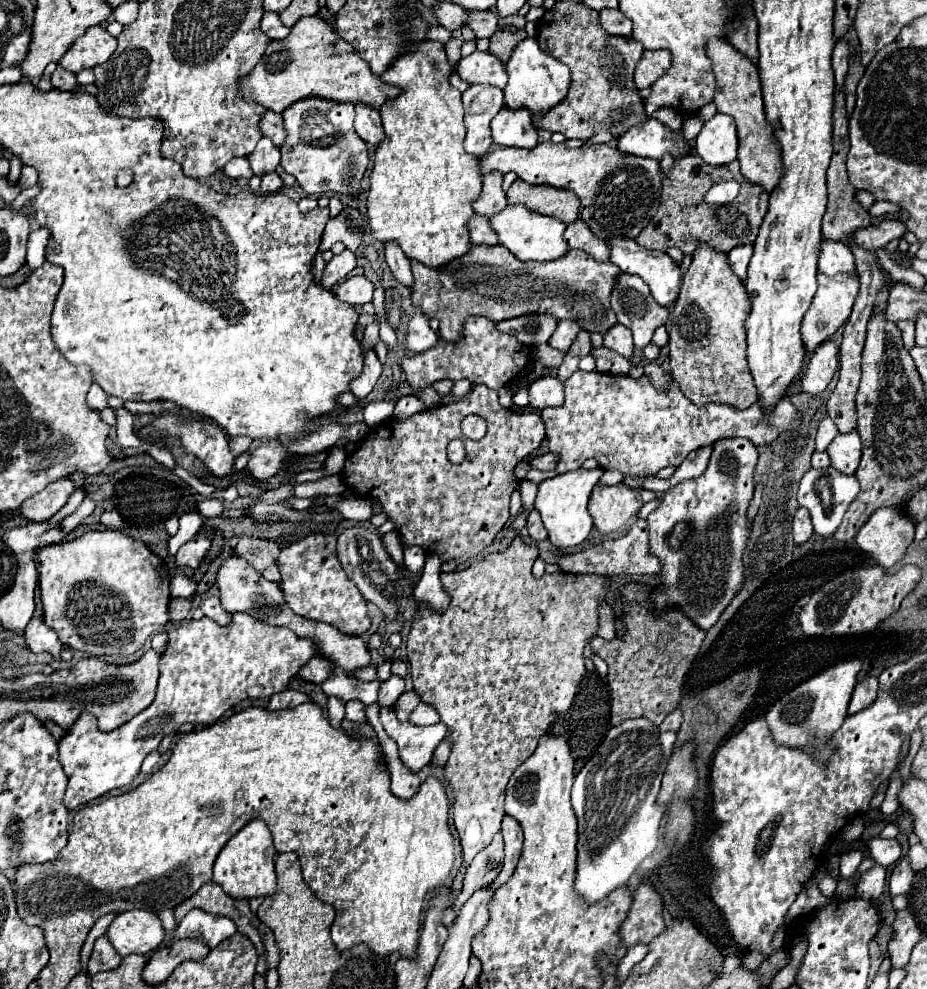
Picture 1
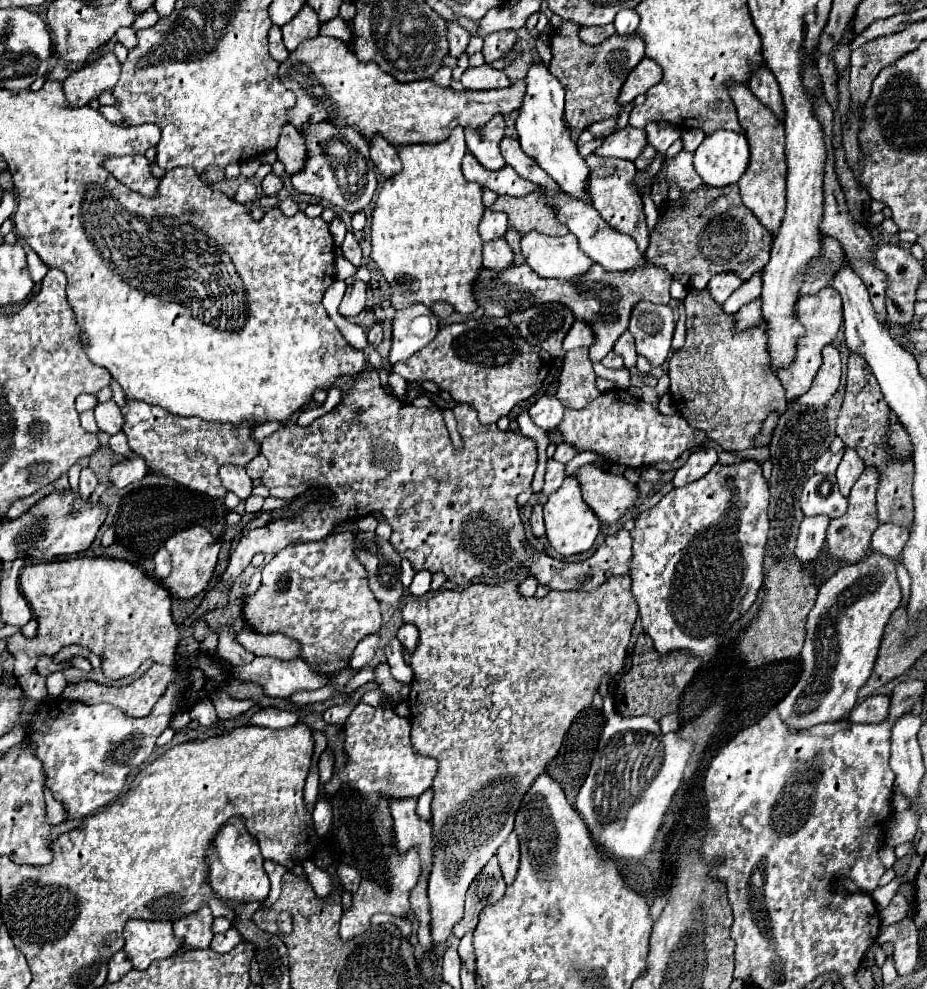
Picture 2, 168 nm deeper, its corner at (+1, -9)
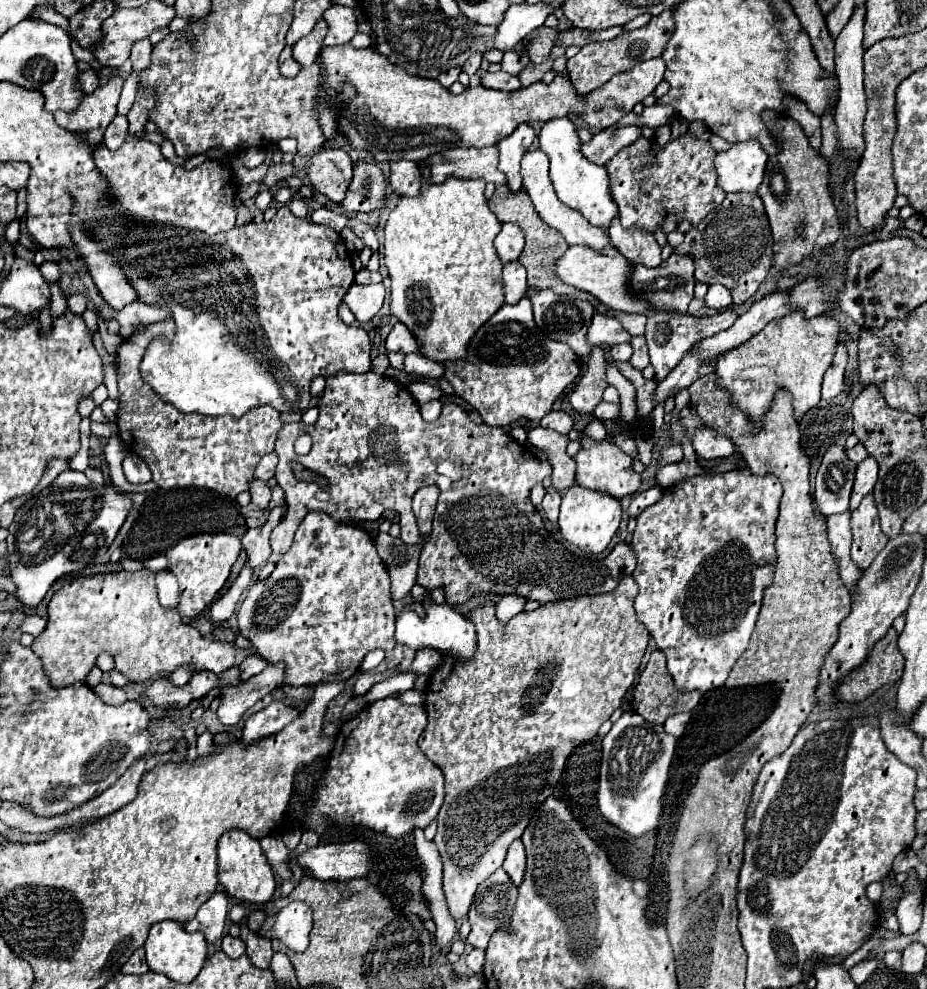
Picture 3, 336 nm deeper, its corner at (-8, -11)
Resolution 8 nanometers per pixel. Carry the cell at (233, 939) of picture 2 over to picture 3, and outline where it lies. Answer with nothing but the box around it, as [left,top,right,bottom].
[222,935,246,959]

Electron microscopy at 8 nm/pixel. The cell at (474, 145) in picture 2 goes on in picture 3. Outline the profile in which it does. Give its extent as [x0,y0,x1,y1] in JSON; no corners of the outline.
[496,123,536,191]

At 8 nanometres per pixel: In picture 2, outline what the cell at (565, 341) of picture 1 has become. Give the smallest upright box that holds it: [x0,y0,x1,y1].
[563,319,595,351]

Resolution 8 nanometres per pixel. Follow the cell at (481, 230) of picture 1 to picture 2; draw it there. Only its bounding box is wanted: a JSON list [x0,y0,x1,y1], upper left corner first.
[483,239,513,271]

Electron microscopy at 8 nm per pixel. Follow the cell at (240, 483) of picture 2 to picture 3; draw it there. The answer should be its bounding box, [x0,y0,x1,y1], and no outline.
[250,481,270,509]

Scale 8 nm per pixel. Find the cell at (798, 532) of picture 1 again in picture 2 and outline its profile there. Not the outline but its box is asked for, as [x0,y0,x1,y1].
[795,515,831,561]

